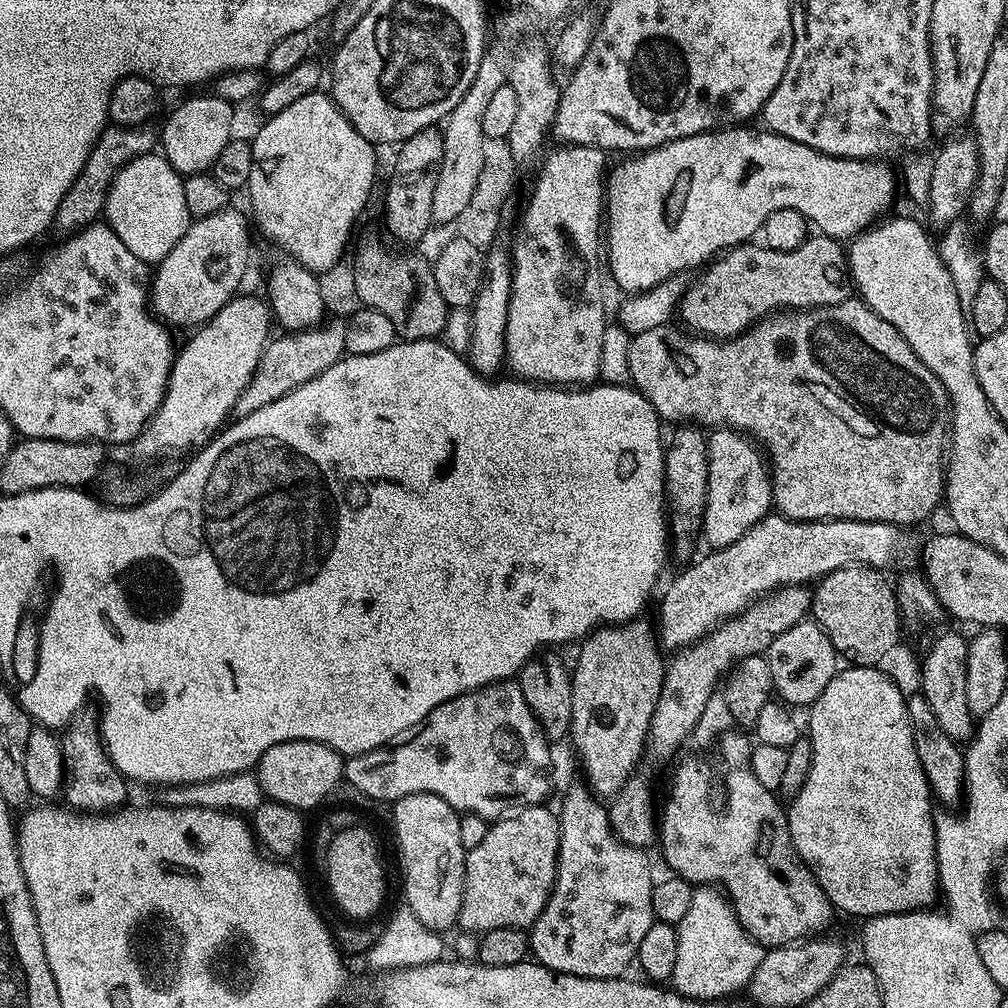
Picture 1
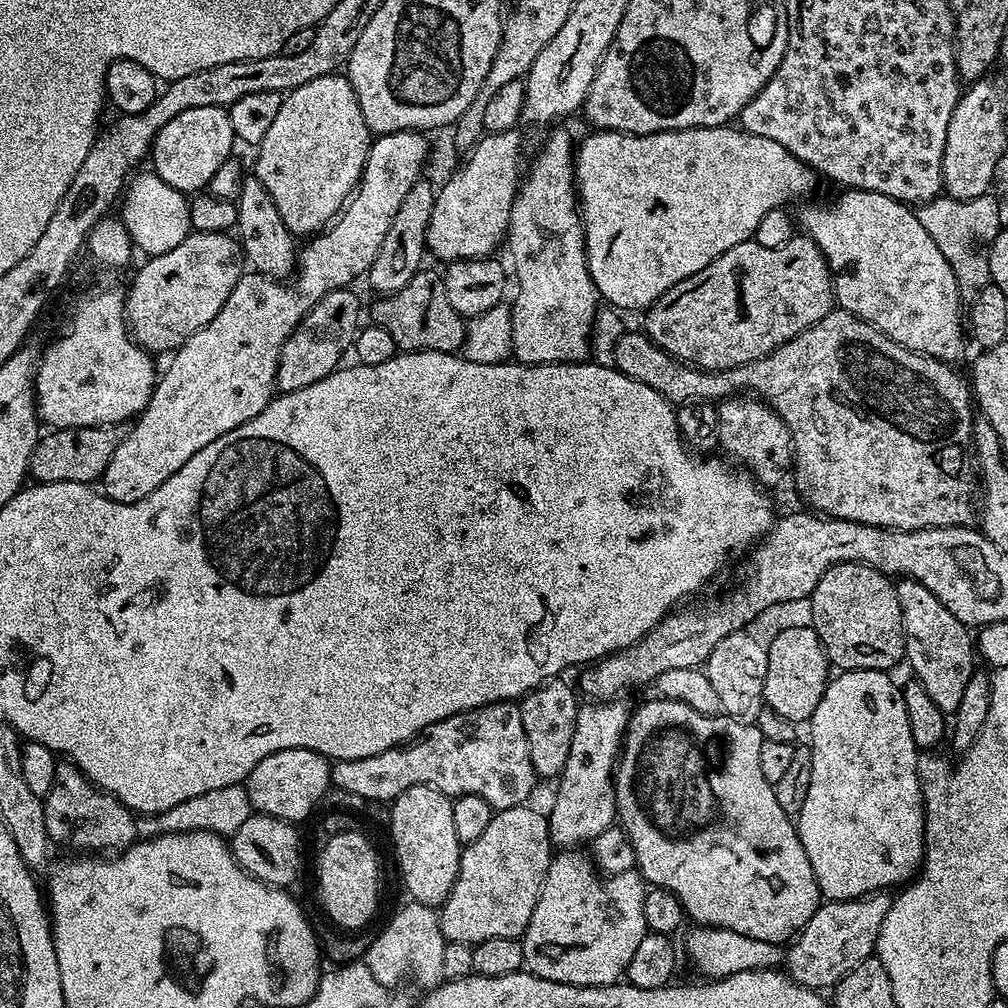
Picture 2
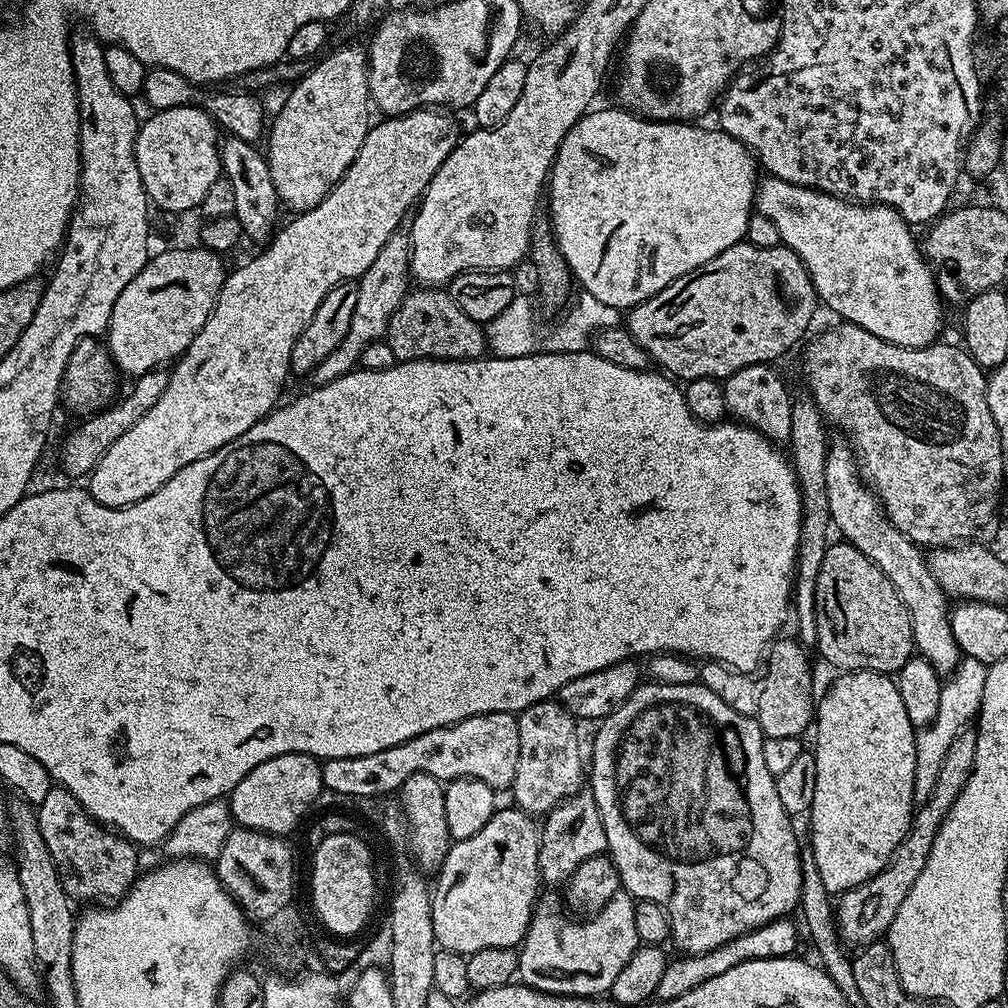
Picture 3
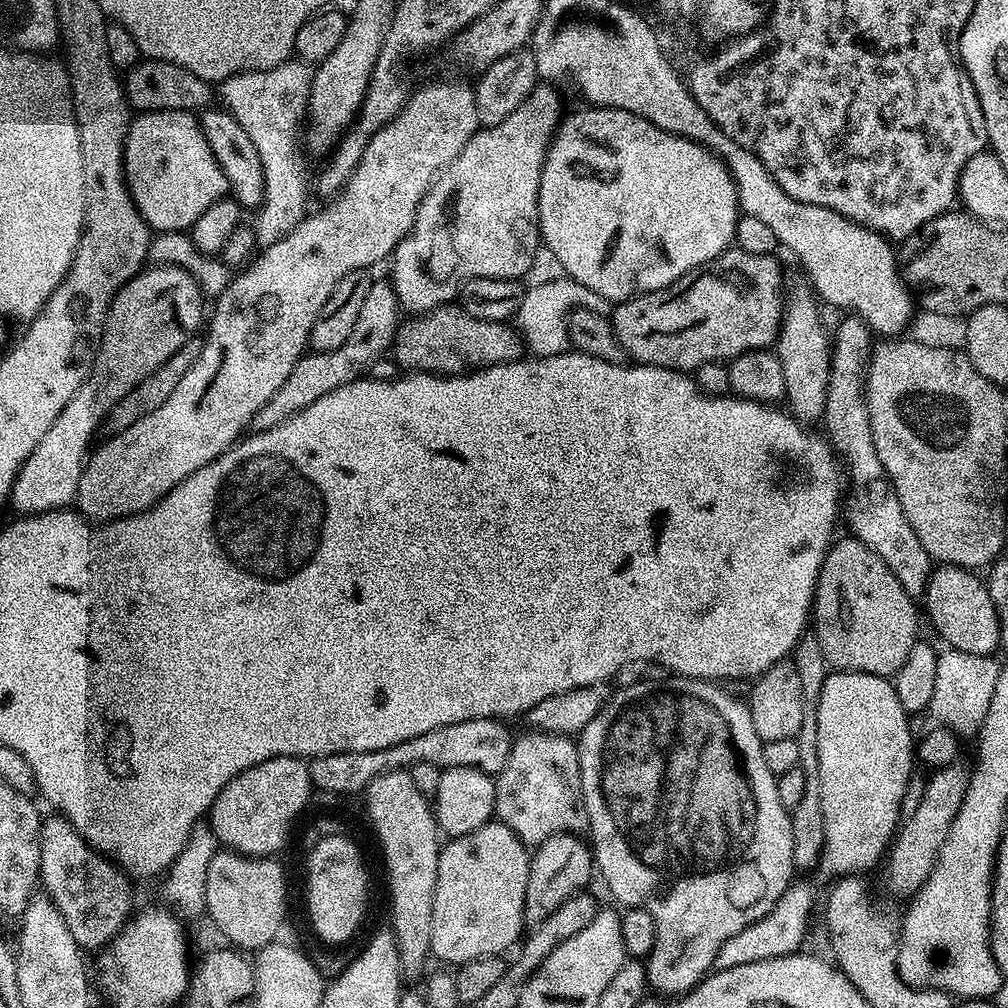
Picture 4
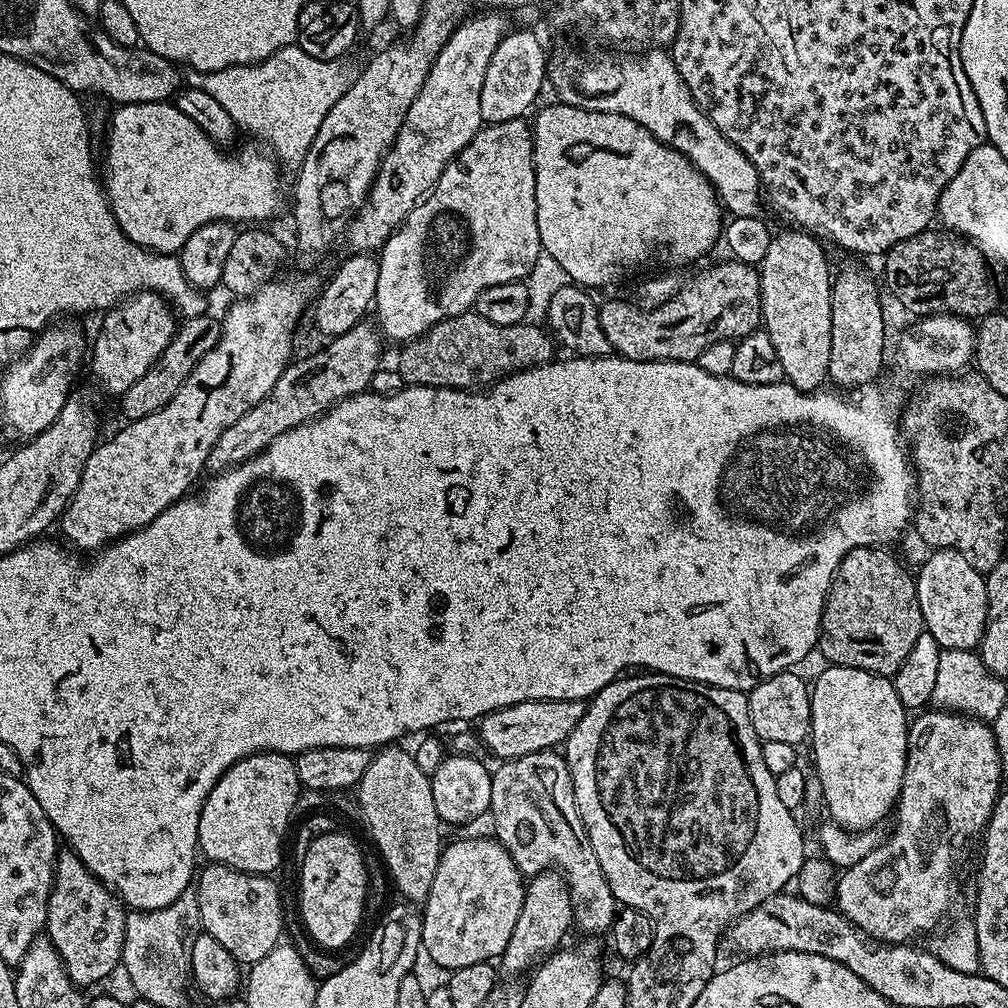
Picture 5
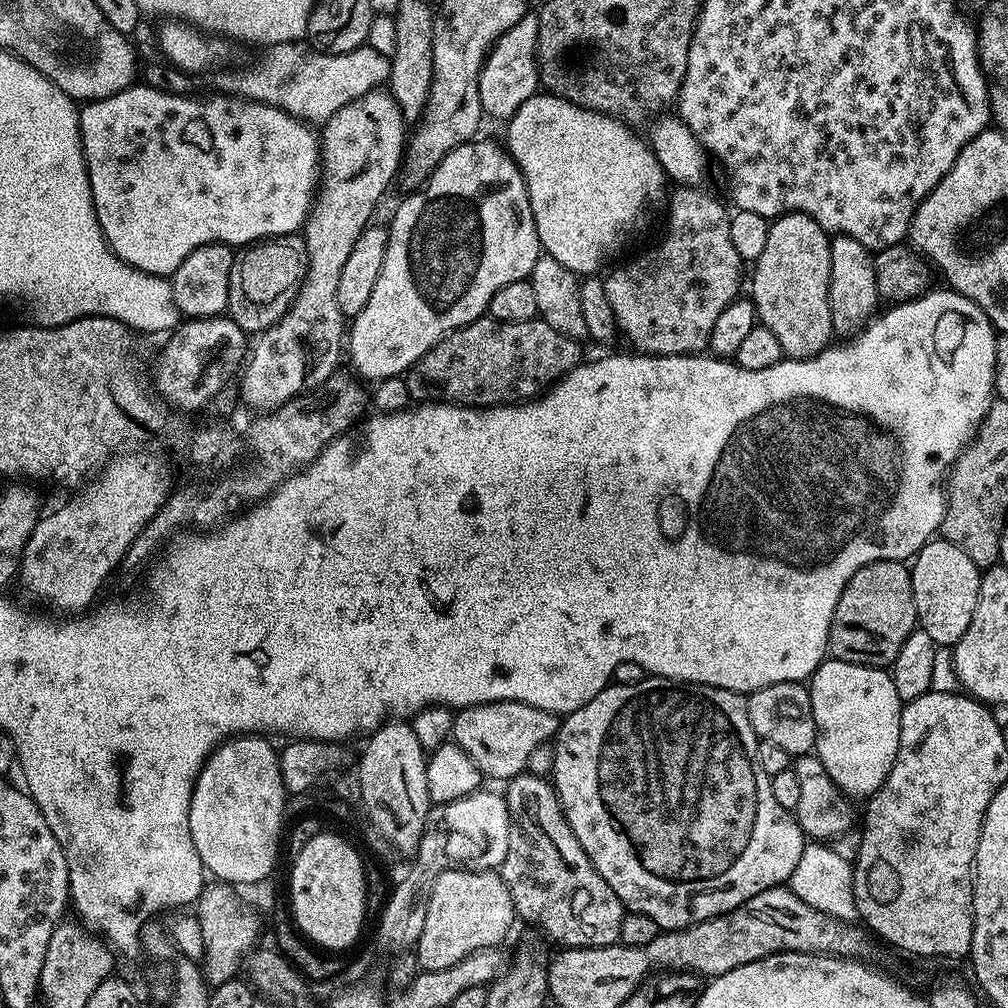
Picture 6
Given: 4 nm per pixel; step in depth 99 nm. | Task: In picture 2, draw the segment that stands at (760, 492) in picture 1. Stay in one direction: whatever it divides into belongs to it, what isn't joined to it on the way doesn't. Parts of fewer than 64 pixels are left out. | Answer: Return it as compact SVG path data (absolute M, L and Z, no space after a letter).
M737 394L728 397L717 407L719 447L725 448L737 465L751 472L761 485L776 484L784 476L784 471L791 469L794 464L792 451L792 435L778 418L778 414L769 408L763 400L751 394Z

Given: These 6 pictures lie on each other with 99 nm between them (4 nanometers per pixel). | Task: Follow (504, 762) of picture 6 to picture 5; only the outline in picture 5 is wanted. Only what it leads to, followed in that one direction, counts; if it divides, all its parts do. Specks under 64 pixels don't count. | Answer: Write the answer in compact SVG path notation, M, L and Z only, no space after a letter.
M531 700L518 702L514 706L499 708L487 712L478 721L478 740L484 744L503 762L522 758L526 754L546 752L563 745L568 736L582 722L582 714L586 707L582 700Z

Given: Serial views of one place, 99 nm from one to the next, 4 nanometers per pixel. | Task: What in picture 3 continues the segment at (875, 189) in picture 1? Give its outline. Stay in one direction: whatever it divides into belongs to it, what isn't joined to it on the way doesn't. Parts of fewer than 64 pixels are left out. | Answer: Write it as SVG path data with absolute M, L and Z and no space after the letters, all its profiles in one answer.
M623 106L600 108L585 112L582 119L562 138L552 171L546 181L546 208L552 211L550 231L556 241L568 270L578 281L583 291L594 294L598 302L614 306L621 310L631 310L646 298L661 292L670 282L690 274L698 266L710 262L722 250L741 243L748 234L748 219L754 211L754 201L758 187L758 161L751 150L738 142L730 134L721 132L719 127L699 128L696 122L665 122L663 120L646 120L635 115Z

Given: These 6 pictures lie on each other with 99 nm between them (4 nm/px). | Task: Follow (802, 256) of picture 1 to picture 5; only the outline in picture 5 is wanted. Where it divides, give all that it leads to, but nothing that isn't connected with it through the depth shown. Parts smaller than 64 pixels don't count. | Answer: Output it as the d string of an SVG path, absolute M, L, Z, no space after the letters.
M731 258L725 259L725 264L716 264L713 268L708 268L705 272L700 272L692 281L681 286L665 304L655 306L641 306L639 303L627 304L624 300L608 300L600 304L600 321L602 322L602 330L606 334L606 338L610 338L610 346L613 353L618 356L624 356L627 360L686 360L695 362L698 354L702 354L702 350L706 350L706 346L714 346L714 342L722 342L723 340L731 340L733 342L742 336L748 336L752 332L757 331L761 327L762 317L760 314L760 273L753 265L743 264Z

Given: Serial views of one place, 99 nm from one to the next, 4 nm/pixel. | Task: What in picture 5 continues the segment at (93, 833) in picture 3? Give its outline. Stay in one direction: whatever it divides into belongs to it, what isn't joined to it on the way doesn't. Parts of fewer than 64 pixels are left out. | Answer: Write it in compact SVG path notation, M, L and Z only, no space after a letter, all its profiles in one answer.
M71 850L61 851L57 855L56 869L52 875L46 935L54 950L58 950L66 966L66 974L70 974L76 985L96 984L106 979L115 968L117 970L121 967L126 920L126 908L120 897L107 884L103 884Z

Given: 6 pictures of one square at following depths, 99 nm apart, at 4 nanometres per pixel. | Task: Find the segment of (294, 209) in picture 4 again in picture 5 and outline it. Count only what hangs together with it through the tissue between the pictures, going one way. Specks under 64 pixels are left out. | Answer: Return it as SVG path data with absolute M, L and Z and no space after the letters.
M294 43L270 54L270 58L257 64L239 64L213 72L199 72L188 68L186 84L189 88L197 88L210 94L230 114L241 133L249 132L250 135L257 136L252 138L266 146L267 151L282 165L283 171L295 174L300 171L302 162L306 162L310 142L314 142L314 134L318 134L318 126L322 126L322 118L330 114L330 106L334 106L334 102L338 102L338 98L342 98L342 94L346 94L346 90L352 85L354 68L352 72L351 66L344 63L348 62L343 59L313 58L310 54L306 54L306 50L302 50L299 44Z

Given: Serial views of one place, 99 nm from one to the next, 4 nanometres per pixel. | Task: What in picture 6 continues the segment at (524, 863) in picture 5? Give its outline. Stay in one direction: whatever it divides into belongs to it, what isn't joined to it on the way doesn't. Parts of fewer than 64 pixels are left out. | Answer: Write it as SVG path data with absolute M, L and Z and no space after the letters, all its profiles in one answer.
M525 770L507 781L502 795L511 831L508 853L498 871L512 895L517 917L537 920L564 948L601 948L617 943L624 904L610 890L564 817L556 789L547 779Z

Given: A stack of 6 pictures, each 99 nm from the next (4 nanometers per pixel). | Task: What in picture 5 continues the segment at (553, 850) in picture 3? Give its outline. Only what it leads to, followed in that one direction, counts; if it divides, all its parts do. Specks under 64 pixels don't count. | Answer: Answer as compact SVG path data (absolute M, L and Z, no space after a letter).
M549 870L531 877L524 890L522 910L518 910L518 922L514 922L514 934L510 934L510 942L506 942L506 950L498 958L499 967L503 971L505 968L508 971L505 973L512 978L524 974L520 972L527 973L563 945L560 943L563 942L568 927L571 929L573 924L572 899L563 876L555 870Z

